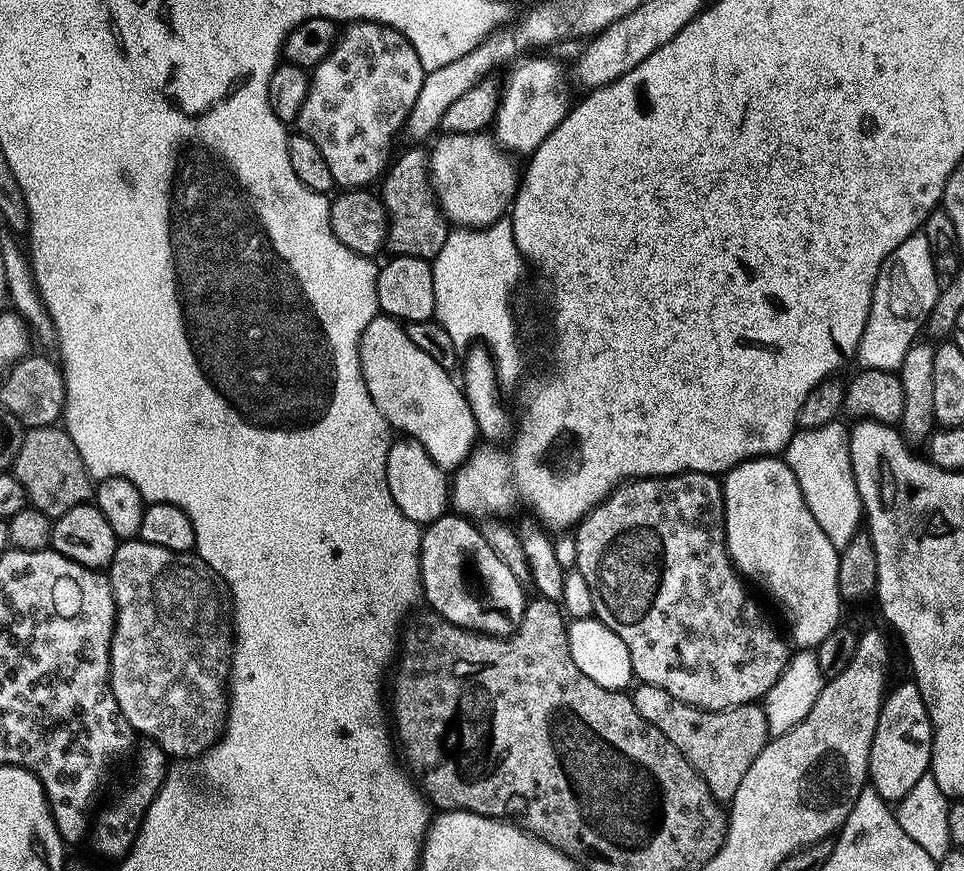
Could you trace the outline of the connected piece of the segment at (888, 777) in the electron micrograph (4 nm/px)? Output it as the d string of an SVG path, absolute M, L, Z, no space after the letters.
M907 683L898 685L885 695L880 705L878 726L874 730L874 742L870 746L868 779L876 793L889 802L903 800L922 777L929 775L932 763L930 714L916 683Z

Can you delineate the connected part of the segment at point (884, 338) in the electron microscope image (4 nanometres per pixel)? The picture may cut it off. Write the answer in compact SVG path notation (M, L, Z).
M923 231L916 232L902 246L898 246L882 262L876 285L872 291L870 314L866 318L866 330L862 330L862 338L856 347L855 363L860 363L861 369L882 370L883 372L896 372L902 366L902 358L906 358L906 350L917 343L918 334L921 335L928 315L934 308L935 300L942 289L942 280L934 266L934 258L930 250L930 242L924 237Z

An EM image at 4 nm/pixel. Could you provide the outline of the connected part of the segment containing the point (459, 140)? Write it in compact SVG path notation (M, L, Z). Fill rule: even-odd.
M444 132L435 140L436 145L428 152L428 178L432 195L440 205L444 219L461 228L485 228L501 219L511 209L512 201L516 199L516 189L520 187L521 173L518 168L516 172L517 161L484 132Z

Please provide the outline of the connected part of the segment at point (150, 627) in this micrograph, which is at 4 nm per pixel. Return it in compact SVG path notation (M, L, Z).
M139 538L117 543L116 553L106 575L112 584L112 593L116 603L116 629L112 635L108 681L112 683L114 698L120 707L120 716L131 726L133 733L140 735L141 732L144 738L158 745L170 758L184 758L180 756L199 758L203 756L223 733L224 722L228 715L228 673L232 671L234 621L232 618L232 596L228 593L226 582L202 557L192 552L162 550L162 546L150 546L150 542Z

